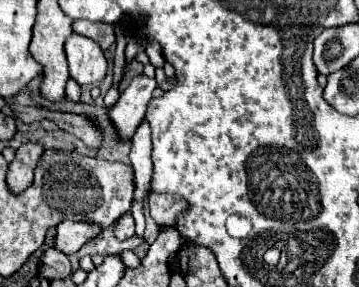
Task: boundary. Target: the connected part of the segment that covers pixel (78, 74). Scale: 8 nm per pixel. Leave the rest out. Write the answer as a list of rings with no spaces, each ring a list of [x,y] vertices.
[[[72,34],[66,40],[66,56],[70,66],[70,76],[80,86],[94,86],[100,80],[104,80],[108,62],[104,58],[104,52],[94,40],[80,34]]]

